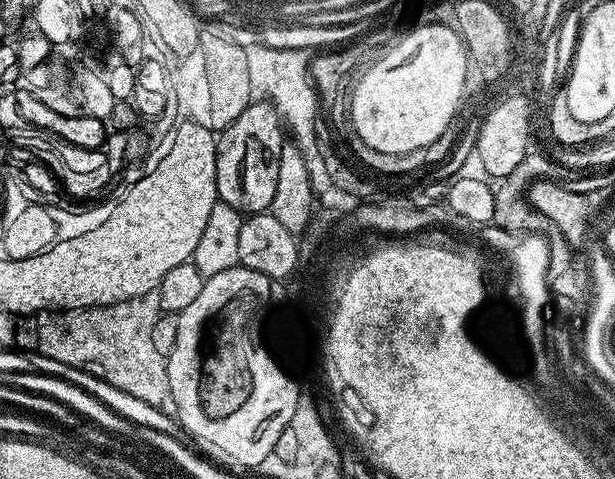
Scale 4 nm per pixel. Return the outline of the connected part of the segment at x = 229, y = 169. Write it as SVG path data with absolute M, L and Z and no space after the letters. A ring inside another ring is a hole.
M252 101L251 105L245 108L245 112L241 112L241 116L237 116L237 120L233 120L233 124L229 124L226 130L218 135L215 148L218 201L237 208L247 216L270 211L273 194L277 189L278 165L284 143L285 130L279 121L279 113L269 102Z

